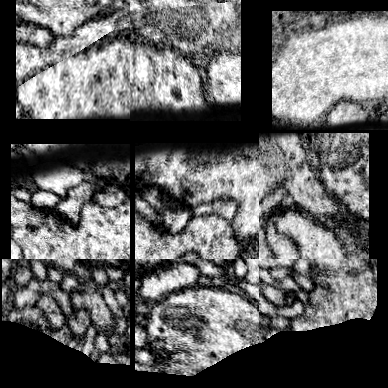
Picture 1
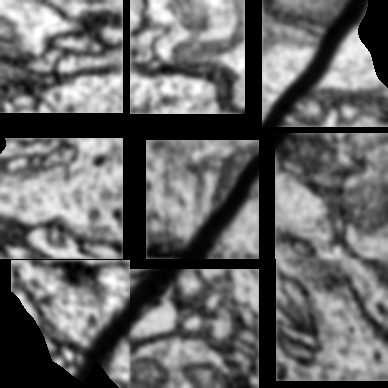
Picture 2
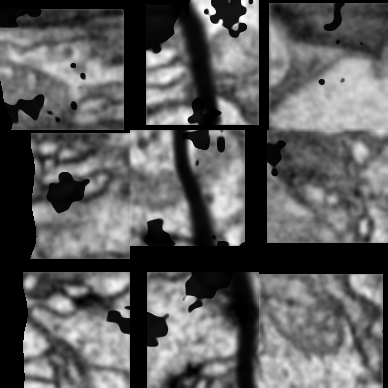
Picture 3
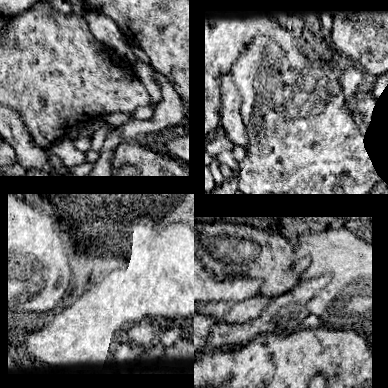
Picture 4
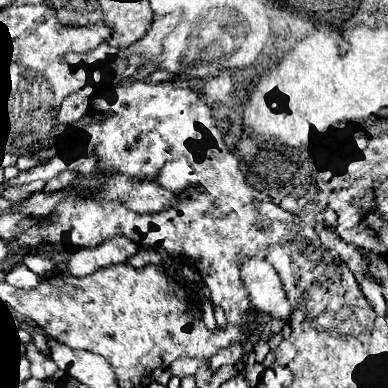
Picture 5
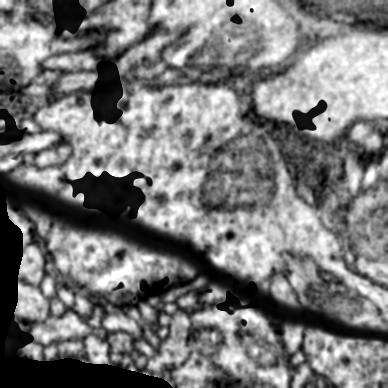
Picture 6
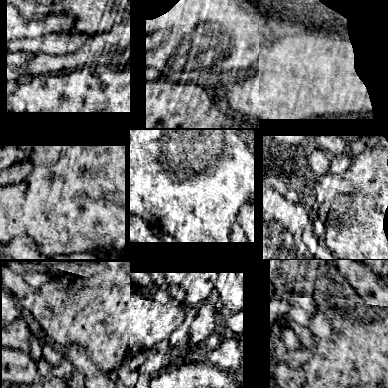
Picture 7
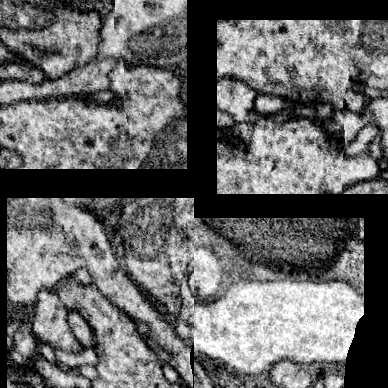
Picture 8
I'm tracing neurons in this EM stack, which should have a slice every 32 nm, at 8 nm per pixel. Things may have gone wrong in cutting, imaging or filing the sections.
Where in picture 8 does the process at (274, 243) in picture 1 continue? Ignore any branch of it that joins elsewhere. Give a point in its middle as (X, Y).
(84, 335)

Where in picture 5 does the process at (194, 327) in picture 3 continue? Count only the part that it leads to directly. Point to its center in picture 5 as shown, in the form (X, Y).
(134, 318)

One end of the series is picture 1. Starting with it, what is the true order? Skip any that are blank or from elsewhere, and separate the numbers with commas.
1, 8, 2, 6, 7, 4, 3, 5

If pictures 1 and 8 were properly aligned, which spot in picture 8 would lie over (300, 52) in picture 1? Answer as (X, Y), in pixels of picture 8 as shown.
(242, 297)

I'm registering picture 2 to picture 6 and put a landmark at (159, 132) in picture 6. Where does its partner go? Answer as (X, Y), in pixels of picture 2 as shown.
(150, 109)

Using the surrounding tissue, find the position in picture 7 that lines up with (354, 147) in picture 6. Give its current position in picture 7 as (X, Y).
(317, 151)

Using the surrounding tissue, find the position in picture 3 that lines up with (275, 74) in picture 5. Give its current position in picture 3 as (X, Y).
(303, 94)

